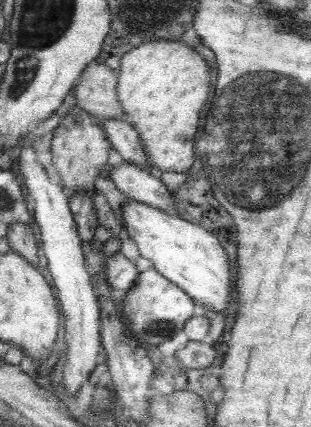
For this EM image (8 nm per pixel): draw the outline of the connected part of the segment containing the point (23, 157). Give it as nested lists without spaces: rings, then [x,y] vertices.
[[[31,145],[16,152],[19,178],[25,186],[23,192],[28,196],[31,216],[39,230],[39,245],[47,261],[53,295],[65,330],[64,341],[67,350],[61,379],[66,393],[72,395],[89,378],[89,374],[95,368],[97,354],[101,350],[100,331],[97,331],[99,308],[89,282],[89,274],[83,266],[83,245],[79,241],[75,221],[68,205],[68,194],[61,185],[50,180],[47,170],[39,164],[37,152]]]

